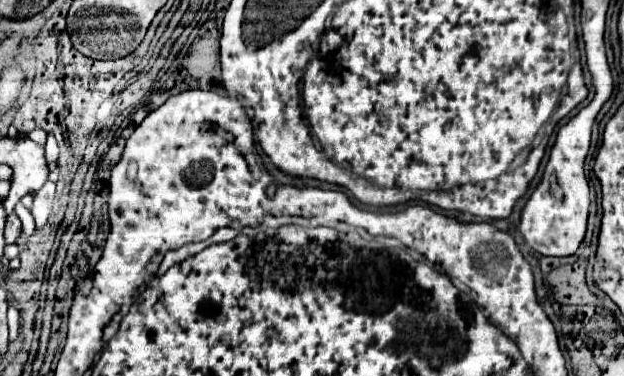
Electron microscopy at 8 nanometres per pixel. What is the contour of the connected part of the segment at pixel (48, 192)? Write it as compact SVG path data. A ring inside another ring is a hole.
M46 181L46 185L36 191L36 197L34 197L34 205L32 205L32 215L34 215L34 221L36 221L36 229L42 229L50 217L50 211L52 211L52 203L54 203L54 183L52 181Z

